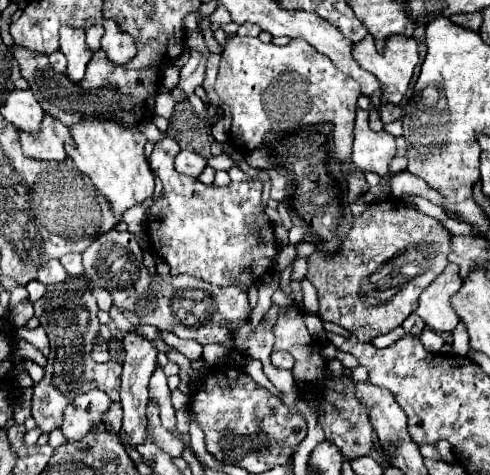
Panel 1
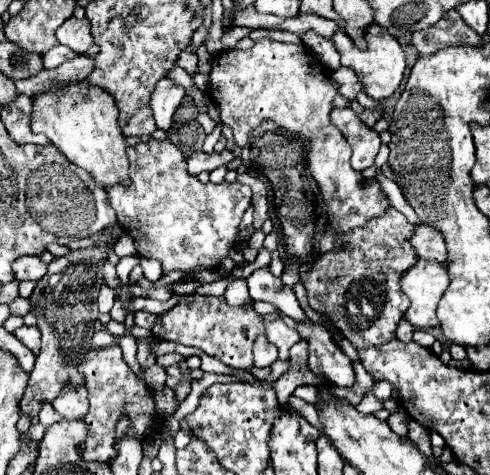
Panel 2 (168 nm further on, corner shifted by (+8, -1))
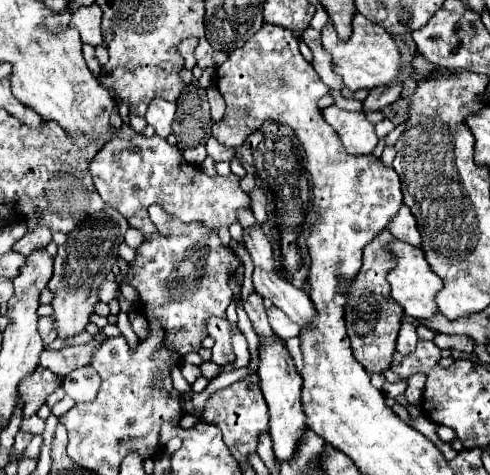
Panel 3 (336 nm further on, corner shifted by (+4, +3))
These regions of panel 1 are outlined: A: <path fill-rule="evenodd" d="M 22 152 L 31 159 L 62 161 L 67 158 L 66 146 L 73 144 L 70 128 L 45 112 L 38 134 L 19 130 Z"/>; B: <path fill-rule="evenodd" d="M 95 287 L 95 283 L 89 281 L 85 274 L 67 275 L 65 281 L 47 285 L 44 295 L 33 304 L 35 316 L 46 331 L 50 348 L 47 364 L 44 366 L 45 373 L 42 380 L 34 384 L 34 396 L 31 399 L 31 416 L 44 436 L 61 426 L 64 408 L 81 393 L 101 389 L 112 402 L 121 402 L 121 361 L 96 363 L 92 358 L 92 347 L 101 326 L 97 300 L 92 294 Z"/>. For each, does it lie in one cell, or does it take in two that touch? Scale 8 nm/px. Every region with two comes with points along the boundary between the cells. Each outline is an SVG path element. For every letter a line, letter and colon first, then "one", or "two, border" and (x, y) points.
A: one
B: one

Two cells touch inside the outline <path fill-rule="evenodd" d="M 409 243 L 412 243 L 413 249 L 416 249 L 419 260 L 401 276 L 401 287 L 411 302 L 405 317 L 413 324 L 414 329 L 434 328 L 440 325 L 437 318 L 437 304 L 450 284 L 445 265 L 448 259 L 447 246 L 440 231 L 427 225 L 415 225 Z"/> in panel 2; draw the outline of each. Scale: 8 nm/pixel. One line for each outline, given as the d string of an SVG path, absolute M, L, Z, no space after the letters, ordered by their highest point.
M415 225L409 243L416 249L419 259L436 260L440 264L447 263L448 250L440 231L432 226Z
M419 259L417 264L401 276L401 287L411 302L405 317L413 324L414 329L428 329L440 325L439 318L437 318L437 304L449 284L447 266L436 262L436 260Z

